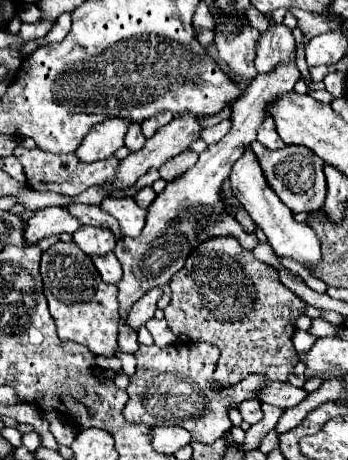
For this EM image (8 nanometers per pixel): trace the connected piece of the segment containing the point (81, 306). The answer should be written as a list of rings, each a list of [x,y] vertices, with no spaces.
[[[58,241],[42,255],[40,273],[44,281],[44,295],[48,299],[50,315],[58,327],[58,337],[62,341],[82,343],[96,355],[104,357],[116,355],[118,317],[120,317],[116,301],[116,285],[108,285],[98,277],[92,259],[86,253],[82,253],[78,245]]]

